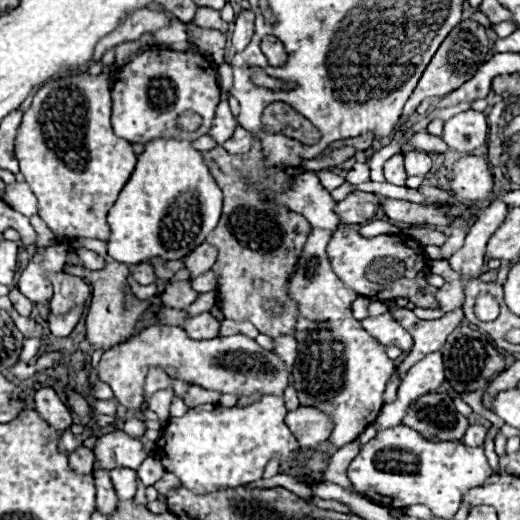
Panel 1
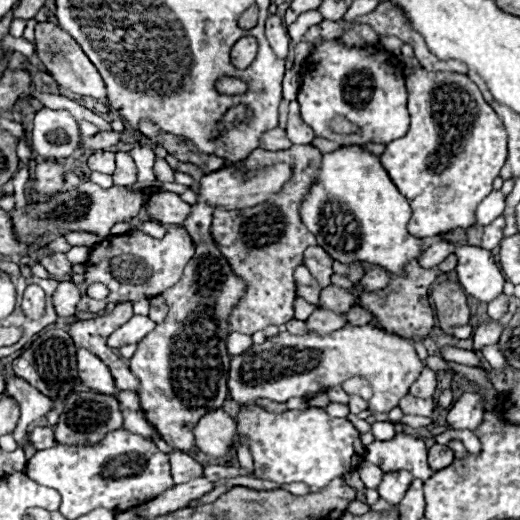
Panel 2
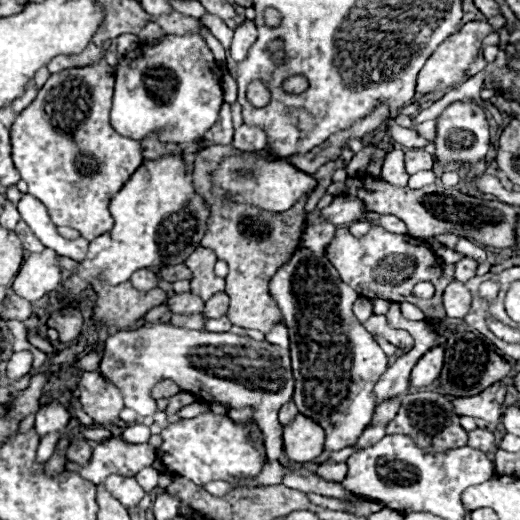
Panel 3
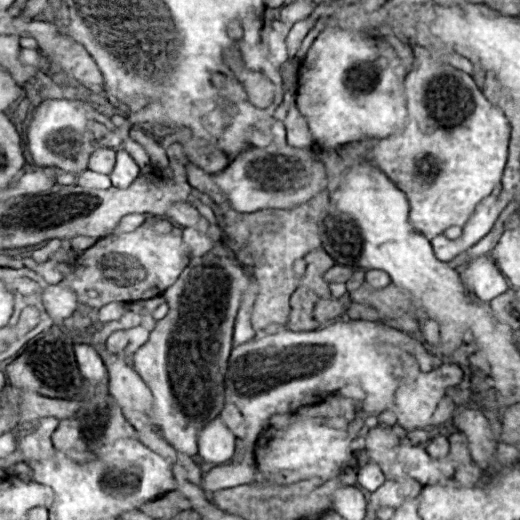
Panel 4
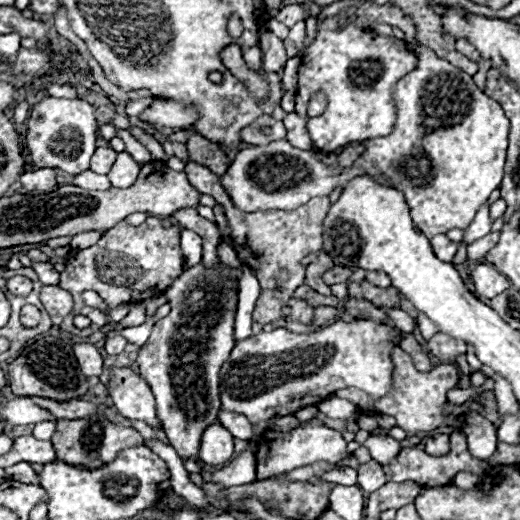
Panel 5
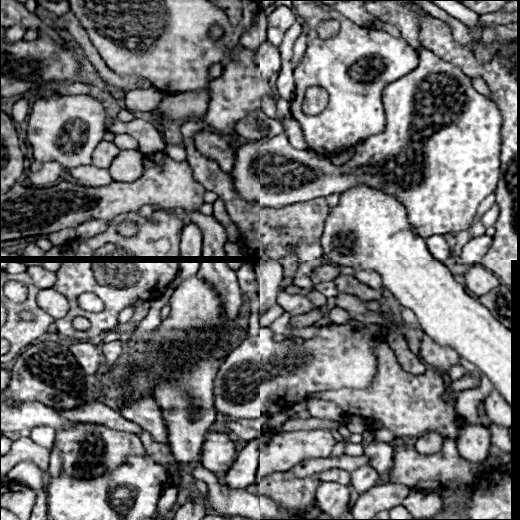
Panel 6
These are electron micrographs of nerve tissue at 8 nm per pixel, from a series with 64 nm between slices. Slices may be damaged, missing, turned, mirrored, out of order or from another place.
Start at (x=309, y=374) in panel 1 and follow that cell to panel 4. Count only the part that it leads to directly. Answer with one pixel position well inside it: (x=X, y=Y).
(x=183, y=364)

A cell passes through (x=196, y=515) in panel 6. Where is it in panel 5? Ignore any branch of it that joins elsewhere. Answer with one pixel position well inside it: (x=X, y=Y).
(x=183, y=519)

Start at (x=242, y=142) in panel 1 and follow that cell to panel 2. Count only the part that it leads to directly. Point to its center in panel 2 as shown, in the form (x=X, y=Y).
(x=275, y=140)

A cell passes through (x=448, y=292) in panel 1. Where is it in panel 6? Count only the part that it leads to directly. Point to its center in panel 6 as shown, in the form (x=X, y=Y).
(x=55, y=303)

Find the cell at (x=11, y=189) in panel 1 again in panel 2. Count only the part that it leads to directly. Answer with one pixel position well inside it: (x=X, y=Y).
(x=493, y=206)

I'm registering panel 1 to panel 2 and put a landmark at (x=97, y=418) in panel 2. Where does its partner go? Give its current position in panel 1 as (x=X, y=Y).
(x=422, y=418)

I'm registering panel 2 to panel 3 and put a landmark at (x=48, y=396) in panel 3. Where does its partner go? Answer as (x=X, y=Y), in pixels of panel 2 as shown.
(x=471, y=396)

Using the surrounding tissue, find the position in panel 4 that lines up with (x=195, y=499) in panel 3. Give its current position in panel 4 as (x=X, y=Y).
(x=324, y=499)

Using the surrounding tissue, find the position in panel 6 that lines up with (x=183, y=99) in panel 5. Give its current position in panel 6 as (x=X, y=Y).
(x=184, y=94)

